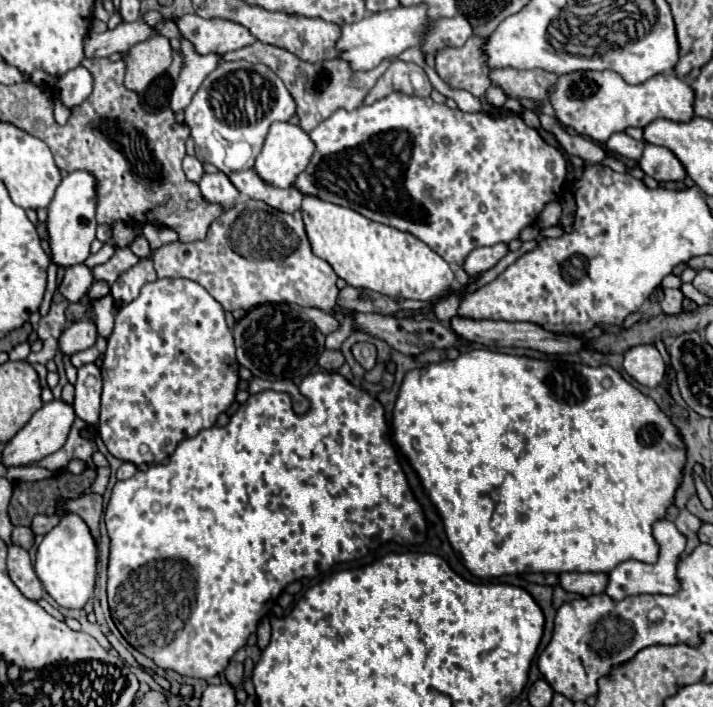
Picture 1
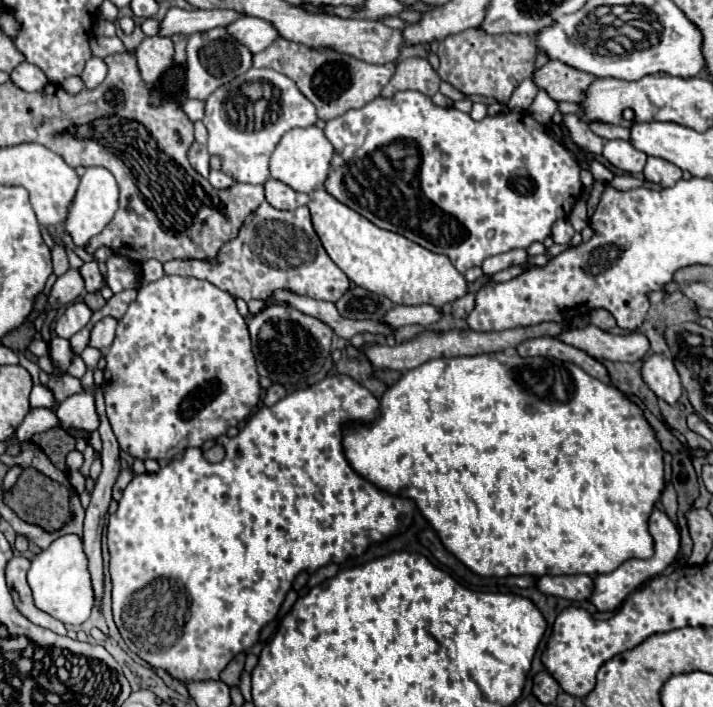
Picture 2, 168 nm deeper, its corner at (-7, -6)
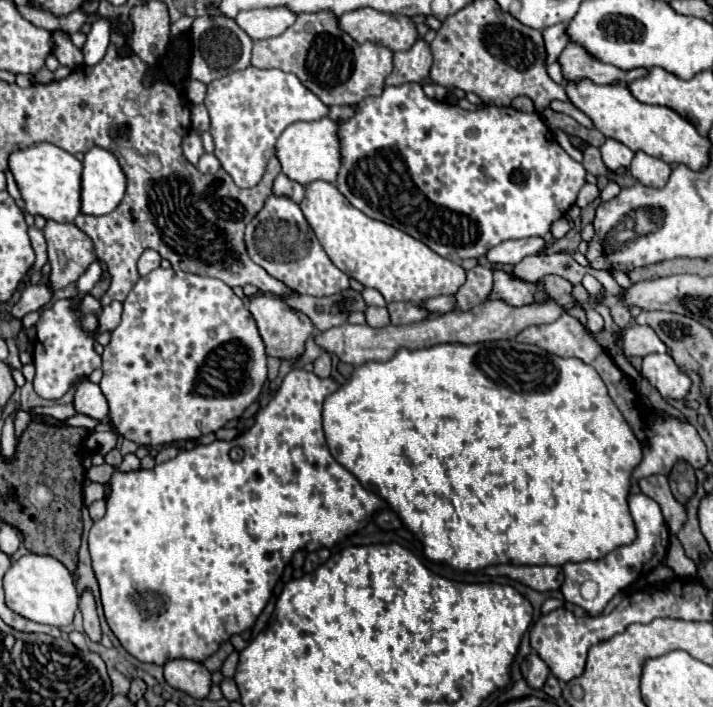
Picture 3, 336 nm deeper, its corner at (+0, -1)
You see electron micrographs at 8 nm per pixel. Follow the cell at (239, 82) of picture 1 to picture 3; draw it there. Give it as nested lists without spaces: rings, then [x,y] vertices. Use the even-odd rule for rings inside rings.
[[[252,65],[212,81],[204,105],[210,113],[210,135],[216,147],[214,155],[238,187],[254,187],[260,181],[268,159],[274,155],[276,139],[288,125],[316,121],[328,113],[328,107],[308,91],[296,75]]]

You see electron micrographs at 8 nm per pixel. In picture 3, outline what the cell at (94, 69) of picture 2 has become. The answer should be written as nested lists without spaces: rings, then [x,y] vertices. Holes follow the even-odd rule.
[[[106,19],[94,21],[92,23],[92,31],[88,33],[88,39],[82,47],[82,55],[84,55],[84,63],[86,65],[96,65],[102,61],[106,47],[110,43],[110,23]]]

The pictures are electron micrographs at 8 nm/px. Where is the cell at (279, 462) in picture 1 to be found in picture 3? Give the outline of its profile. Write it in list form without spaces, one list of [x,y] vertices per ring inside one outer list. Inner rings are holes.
[[[292,369],[278,393],[272,397],[272,401],[260,409],[254,417],[254,425],[250,429],[246,429],[242,435],[238,435],[232,441],[214,441],[210,445],[198,445],[190,451],[180,451],[174,459],[156,465],[154,469],[138,469],[138,471],[130,471],[130,473],[120,473],[114,471],[110,485],[112,485],[112,493],[108,497],[108,511],[106,515],[96,521],[90,529],[90,537],[88,537],[88,545],[90,545],[90,555],[92,555],[92,567],[100,585],[100,597],[102,597],[102,605],[104,605],[104,615],[106,621],[112,629],[112,633],[118,637],[120,645],[134,655],[138,661],[142,663],[154,663],[154,665],[166,665],[168,661],[174,659],[188,659],[188,661],[196,661],[202,663],[204,659],[208,659],[210,655],[214,655],[220,647],[220,643],[228,641],[232,635],[244,633],[248,629],[254,627],[258,615],[262,613],[262,609],[266,607],[266,603],[272,597],[272,589],[278,583],[284,567],[290,563],[292,555],[296,551],[318,551],[318,549],[334,549],[338,543],[342,543],[346,537],[350,537],[352,533],[364,529],[364,523],[368,525],[382,509],[388,507],[388,503],[384,503],[376,493],[368,493],[360,481],[356,481],[356,477],[352,477],[352,473],[348,473],[328,451],[326,447],[326,439],[324,439],[324,431],[322,431],[322,405],[324,405],[324,397],[328,397],[328,393],[334,393],[340,385],[332,379],[320,379],[314,373],[308,373],[304,369]],[[230,447],[242,447],[244,449],[244,459],[242,461],[232,461],[228,457]]]

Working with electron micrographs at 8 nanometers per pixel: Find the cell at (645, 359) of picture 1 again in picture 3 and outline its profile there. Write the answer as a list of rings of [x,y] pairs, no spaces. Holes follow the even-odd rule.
[[[650,353],[642,361],[642,375],[664,399],[684,399],[690,389],[690,377],[682,373],[670,355]]]

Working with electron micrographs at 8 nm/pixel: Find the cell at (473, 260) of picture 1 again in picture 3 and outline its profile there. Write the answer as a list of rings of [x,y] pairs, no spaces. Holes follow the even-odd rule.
[[[528,237],[528,239],[516,239],[516,241],[502,241],[500,245],[492,247],[486,253],[488,263],[492,265],[516,265],[522,261],[526,255],[540,253],[544,249],[544,239],[542,237]]]

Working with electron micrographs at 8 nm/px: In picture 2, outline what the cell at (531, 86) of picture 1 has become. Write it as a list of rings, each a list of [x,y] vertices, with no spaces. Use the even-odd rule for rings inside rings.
[[[551,60],[535,72],[537,86],[547,90],[547,94],[557,102],[583,102],[585,90],[593,80],[597,80],[597,76],[575,70],[559,60]]]

